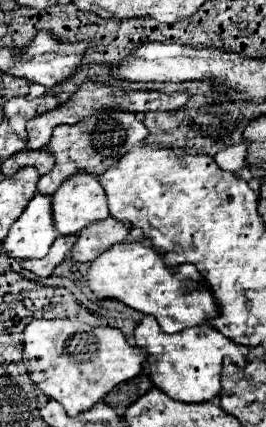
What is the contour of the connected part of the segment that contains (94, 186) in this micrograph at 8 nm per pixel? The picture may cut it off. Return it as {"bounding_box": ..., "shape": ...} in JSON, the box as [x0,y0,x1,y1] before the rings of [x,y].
{"bounding_box":[53,170,107,234],"shape":[[[81,170],[53,194],[53,220],[59,234],[77,234],[81,228],[107,216],[107,196],[93,174]]]}

